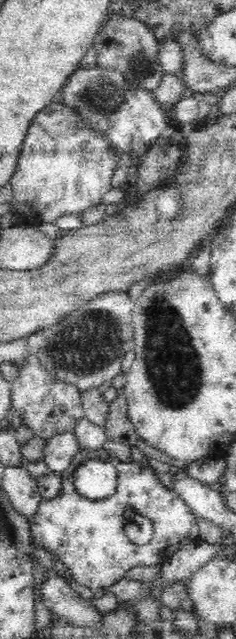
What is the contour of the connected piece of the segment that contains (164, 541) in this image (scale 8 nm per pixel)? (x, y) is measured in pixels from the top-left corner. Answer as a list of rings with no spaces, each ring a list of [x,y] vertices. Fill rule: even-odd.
[[[108,457],[118,471],[116,492],[104,500],[93,500],[82,496],[72,484],[72,464],[66,472],[61,472],[62,486],[58,496],[44,501],[36,514],[29,518],[31,539],[38,552],[48,560],[56,556],[81,586],[93,592],[97,588],[109,591],[118,584],[128,570],[136,566],[162,565],[178,550],[186,548],[198,540],[199,528],[196,515],[189,504],[174,490],[162,484],[162,477],[150,466],[140,462],[121,461],[118,457]],[[126,508],[134,508],[135,514],[142,514],[152,520],[152,540],[148,544],[132,544],[124,533],[124,526],[130,520],[124,519]]]

